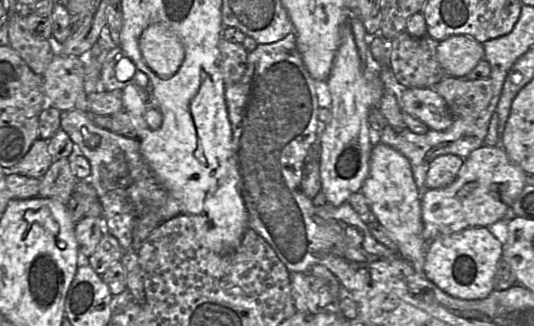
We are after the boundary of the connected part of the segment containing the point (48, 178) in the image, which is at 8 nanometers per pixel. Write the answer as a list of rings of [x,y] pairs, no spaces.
[[[68,158],[54,160],[40,180],[38,196],[67,204],[77,180]]]

